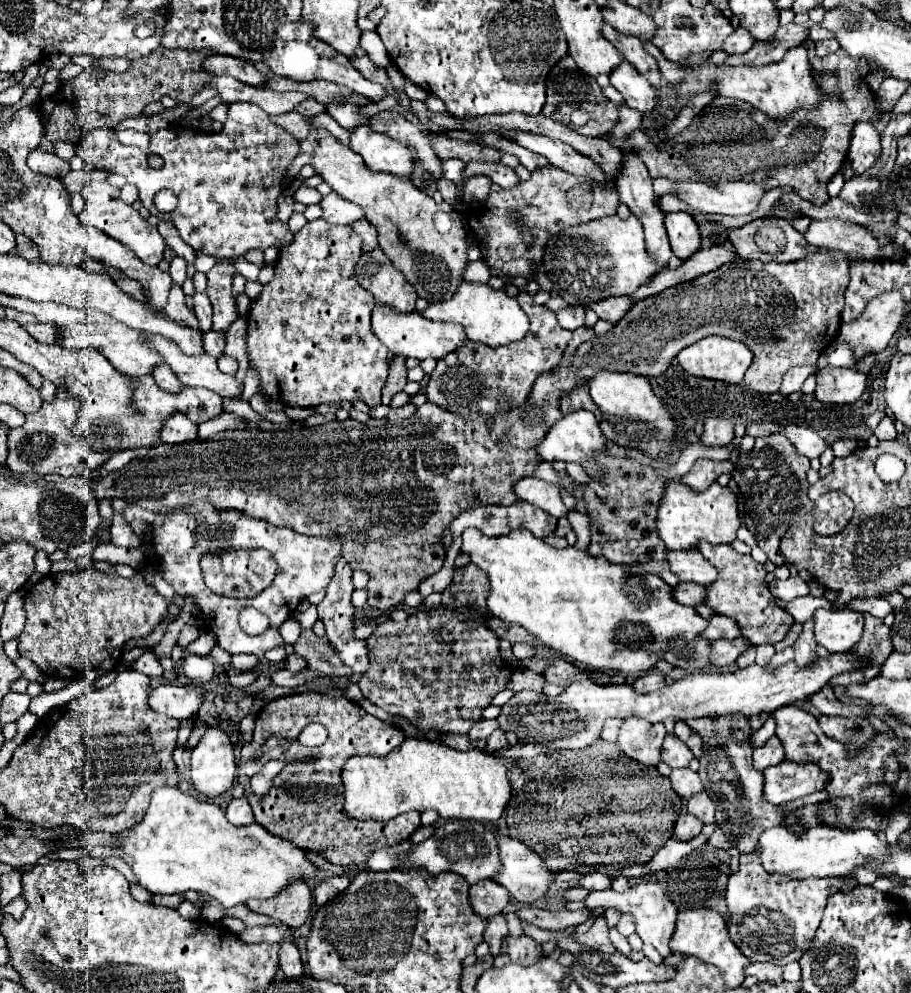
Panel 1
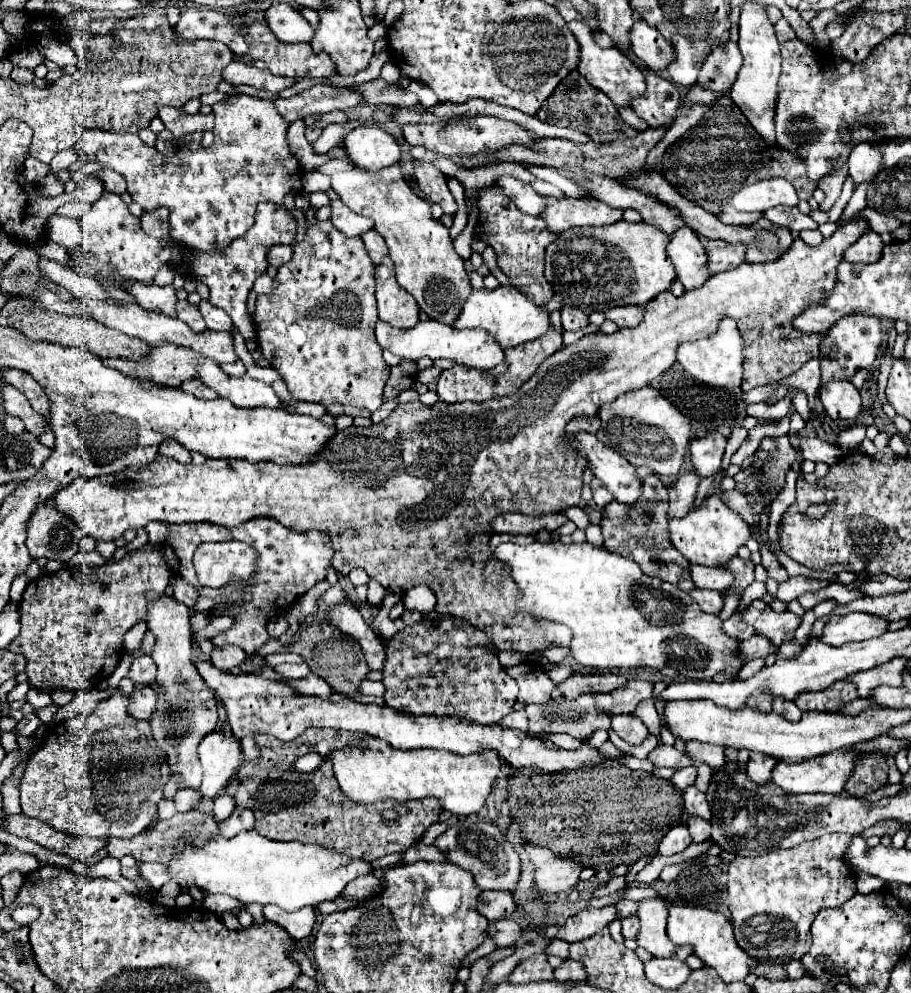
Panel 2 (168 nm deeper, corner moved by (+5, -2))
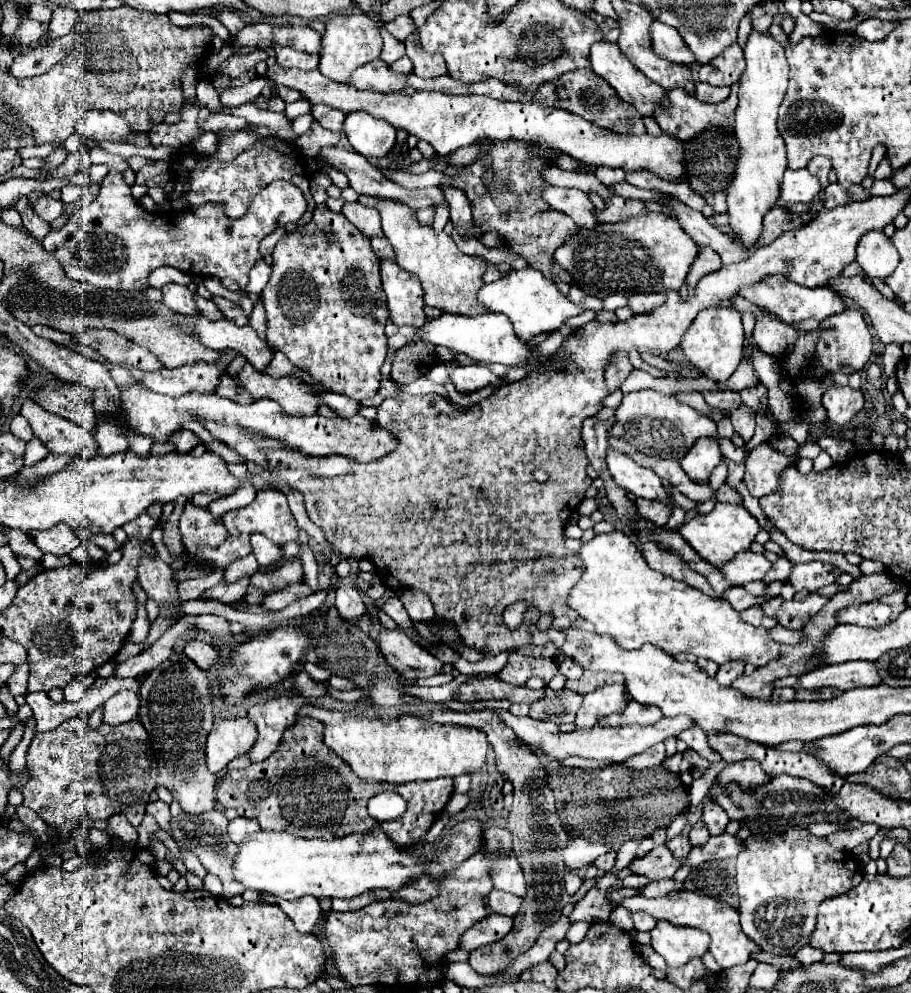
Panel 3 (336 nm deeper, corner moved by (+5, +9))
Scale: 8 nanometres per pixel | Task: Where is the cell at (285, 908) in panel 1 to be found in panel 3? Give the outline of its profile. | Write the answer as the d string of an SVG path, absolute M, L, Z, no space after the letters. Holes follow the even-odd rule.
M301 897L297 901L277 899L277 905L289 915L299 933L311 933L321 917L321 907L315 897Z

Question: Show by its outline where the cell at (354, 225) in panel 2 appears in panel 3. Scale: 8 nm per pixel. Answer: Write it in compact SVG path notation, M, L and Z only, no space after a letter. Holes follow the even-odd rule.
M347 203L341 213L343 213L363 235L367 235L367 237L383 235L383 231L381 231L381 217L379 217L377 209L363 207L363 205L359 205L359 203Z

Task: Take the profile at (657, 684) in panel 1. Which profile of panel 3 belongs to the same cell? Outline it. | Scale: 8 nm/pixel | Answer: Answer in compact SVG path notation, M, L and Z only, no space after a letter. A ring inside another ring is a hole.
M605 685L593 693L587 693L583 697L583 703L577 711L575 725L577 729L593 729L599 721L599 717L607 717L611 713L621 713L625 709L625 685Z

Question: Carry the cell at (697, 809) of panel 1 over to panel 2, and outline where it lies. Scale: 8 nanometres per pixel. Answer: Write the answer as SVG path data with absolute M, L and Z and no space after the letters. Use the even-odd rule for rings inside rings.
M687 816L687 828L691 832L693 842L703 842L711 836L711 822L701 820L701 816Z

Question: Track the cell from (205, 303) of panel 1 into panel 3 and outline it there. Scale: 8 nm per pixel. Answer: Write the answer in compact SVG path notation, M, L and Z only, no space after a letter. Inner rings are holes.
M215 297L215 303L229 321L235 321L239 327L249 325L249 317L243 313L243 309L239 305L233 305L229 299L223 299L223 297Z

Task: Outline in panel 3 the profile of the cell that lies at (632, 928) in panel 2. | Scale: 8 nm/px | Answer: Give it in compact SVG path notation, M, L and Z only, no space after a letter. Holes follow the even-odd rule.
M635 913L633 915L633 923L635 923L635 929L637 931L653 931L655 925L657 925L657 919L655 917L649 917L649 913Z

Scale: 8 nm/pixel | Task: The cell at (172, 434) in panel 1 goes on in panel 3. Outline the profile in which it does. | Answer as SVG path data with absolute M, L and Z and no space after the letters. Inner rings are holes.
M183 429L173 433L173 437L169 437L169 441L173 441L177 451L181 451L181 453L185 453L185 451L189 453L193 447L197 447L201 443L201 439L193 431L183 431Z

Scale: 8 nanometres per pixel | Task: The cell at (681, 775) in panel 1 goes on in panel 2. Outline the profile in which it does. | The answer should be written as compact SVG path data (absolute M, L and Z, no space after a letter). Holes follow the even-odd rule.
M687 786L683 790L683 804L691 816L711 818L711 810L709 810L709 804L705 800L705 794L701 790L697 790L695 786Z

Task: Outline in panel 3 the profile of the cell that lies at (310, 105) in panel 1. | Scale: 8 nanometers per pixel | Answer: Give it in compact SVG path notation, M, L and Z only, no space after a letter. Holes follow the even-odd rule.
M313 105L311 115L325 127L331 131L341 133L343 131L343 121L345 121L345 113L339 109L331 109L327 105Z

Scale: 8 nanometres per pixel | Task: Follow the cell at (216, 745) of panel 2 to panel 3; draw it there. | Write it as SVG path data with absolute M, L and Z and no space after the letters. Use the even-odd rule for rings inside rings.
M249 719L217 721L207 737L207 767L211 773L225 771L227 763L245 755L257 737L257 729Z

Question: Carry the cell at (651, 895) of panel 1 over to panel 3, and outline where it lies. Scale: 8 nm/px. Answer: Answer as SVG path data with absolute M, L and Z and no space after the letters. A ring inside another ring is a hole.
M659 921L651 931L651 945L667 961L667 967L677 969L691 957L703 957L707 953L709 935L701 929L675 927L671 923Z

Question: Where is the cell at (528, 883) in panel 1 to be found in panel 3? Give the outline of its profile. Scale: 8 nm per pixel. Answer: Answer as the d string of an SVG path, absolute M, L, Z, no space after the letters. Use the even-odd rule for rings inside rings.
M573 837L563 849L563 857L569 871L579 871L587 865L593 865L595 859L608 852L609 848L605 841L585 841L585 839Z

